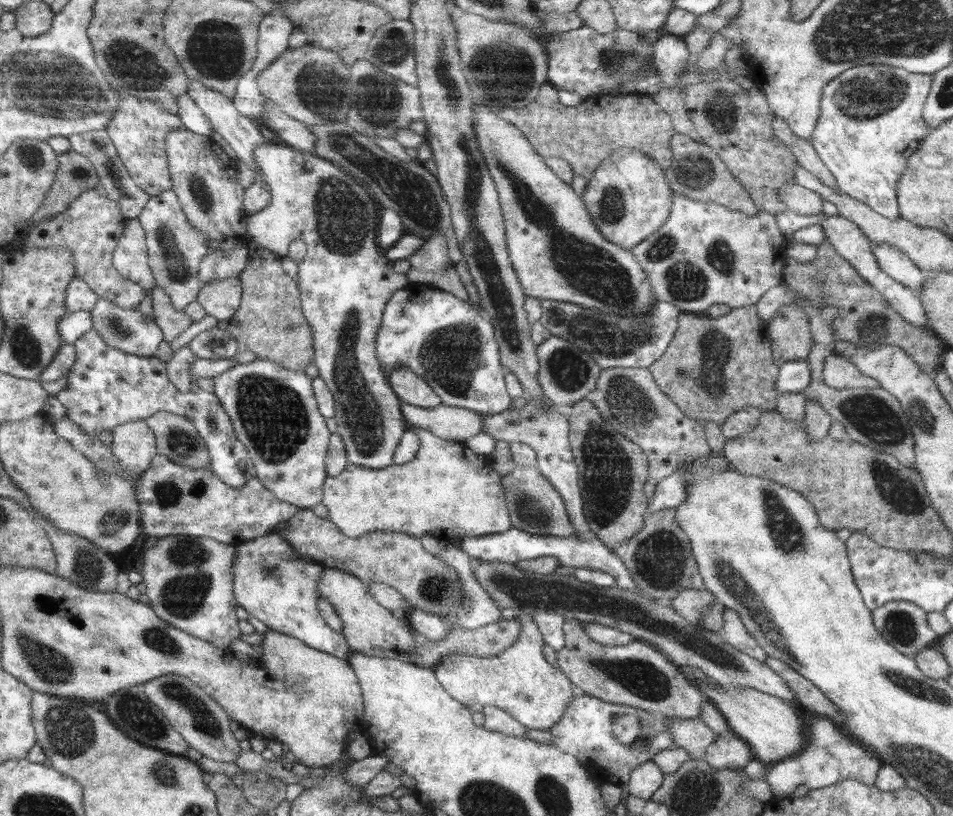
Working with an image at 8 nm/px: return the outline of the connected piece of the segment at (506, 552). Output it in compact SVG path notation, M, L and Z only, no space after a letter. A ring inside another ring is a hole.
M512 527L506 532L498 534L486 534L472 538L461 538L454 547L462 549L472 560L480 561L500 561L515 564L521 560L534 560L540 557L556 557L564 567L590 568L592 570L602 570L616 579L616 586L629 591L640 591L636 586L630 572L624 562L616 556L604 543L598 538L592 538L582 541L572 536L538 536L538 534L528 534L526 530L518 530Z

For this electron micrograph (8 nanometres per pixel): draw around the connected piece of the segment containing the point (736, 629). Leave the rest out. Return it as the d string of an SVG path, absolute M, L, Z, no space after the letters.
M724 608L722 617L724 617L724 624L719 633L724 642L764 663L766 658L768 658L768 653L746 630L739 614L730 608Z

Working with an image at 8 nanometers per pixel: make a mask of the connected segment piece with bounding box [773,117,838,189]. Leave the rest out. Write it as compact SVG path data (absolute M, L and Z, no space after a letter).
M775 117L773 120L773 133L792 151L792 154L798 159L802 168L806 168L818 177L824 185L832 189L838 189L834 175L826 168L818 156L816 149L812 146L811 139L798 137L784 119Z

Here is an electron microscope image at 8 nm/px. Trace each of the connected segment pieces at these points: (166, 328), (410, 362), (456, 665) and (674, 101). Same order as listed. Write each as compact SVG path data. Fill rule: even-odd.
M154 286L150 291L156 326L162 330L163 340L169 344L182 334L193 320L183 310L176 309L164 289Z
M409 285L405 292L396 292L384 307L382 321L375 339L376 358L383 372L389 374L402 366L424 378L428 386L442 398L442 403L478 413L504 412L512 404L505 386L506 368L500 362L499 347L490 319L480 314L460 297L434 285Z
M517 612L515 618L522 623L522 632L514 644L504 649L500 655L478 657L478 655L468 655L468 653L450 653L450 655L442 657L442 661L438 662L432 669L446 693L467 709L472 711L475 708L482 708L484 705L492 705L504 710L526 730L547 731L562 719L566 708L574 700L574 690L572 690L570 679L560 670L560 667L556 668L554 664L546 661L542 653L543 644L546 642L538 630L534 616Z
M664 87L658 89L651 97L664 112L670 115L672 125L674 125L674 132L690 135L696 141L703 141L698 131L694 129L694 123L688 117L688 112L686 112L686 107L684 107L684 101L679 91Z

